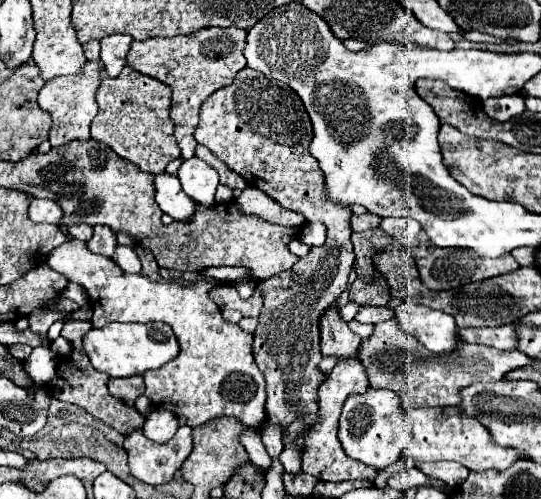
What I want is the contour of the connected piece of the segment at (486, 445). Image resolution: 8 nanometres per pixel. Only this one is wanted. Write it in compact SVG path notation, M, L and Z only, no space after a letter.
M430 407L430 409L408 409L406 411L408 419L412 421L412 443L406 447L404 455L412 457L414 461L456 461L464 467L468 467L470 471L486 471L486 469L496 469L496 471L504 471L508 469L516 459L524 459L520 457L514 449L508 447L500 447L492 441L488 429L484 429L484 425L480 425L480 421L460 415L458 409L452 407Z

